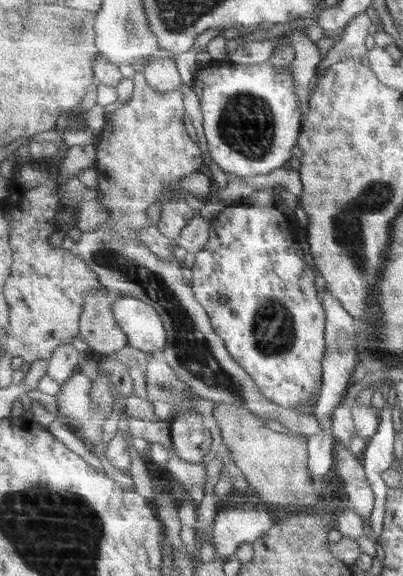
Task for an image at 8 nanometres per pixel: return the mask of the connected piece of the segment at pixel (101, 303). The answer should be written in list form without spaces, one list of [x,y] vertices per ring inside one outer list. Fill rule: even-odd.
[[[101,288],[101,290],[95,290],[95,292],[90,292],[88,295],[86,295],[86,304],[84,307],[84,313],[80,317],[80,337],[93,351],[99,352],[101,354],[111,354],[119,351],[120,349],[123,349],[124,347],[127,347],[130,345],[129,338],[127,337],[127,334],[125,333],[124,329],[121,329],[121,326],[119,325],[119,322],[116,320],[112,305],[113,302],[119,298],[116,297],[114,300],[109,297],[109,293],[107,289]]]

